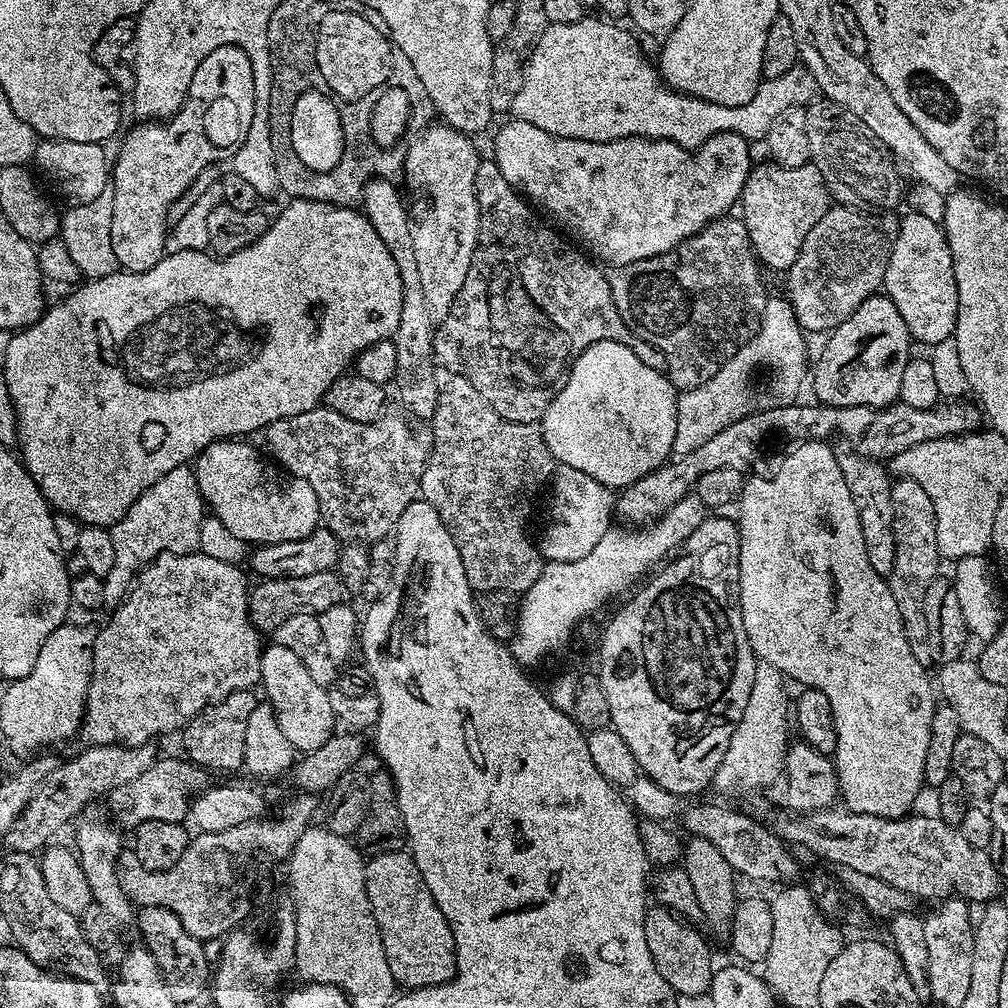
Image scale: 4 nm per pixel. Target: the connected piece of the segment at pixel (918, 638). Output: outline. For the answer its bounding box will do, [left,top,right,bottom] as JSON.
[886,478,942,665]

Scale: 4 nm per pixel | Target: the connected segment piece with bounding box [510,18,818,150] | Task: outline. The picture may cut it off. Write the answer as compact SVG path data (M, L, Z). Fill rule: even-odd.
M608 18L599 19L585 19L583 23L571 25L570 30L549 30L542 34L542 38L538 38L528 56L522 90L518 90L518 98L514 98L510 109L515 119L530 122L562 138L610 142L627 136L647 136L650 140L669 140L695 150L719 132L736 132L749 142L763 141L774 118L778 118L782 110L790 110L790 106L802 108L817 99L814 74L810 74L803 66L786 70L786 74L773 80L761 79L754 98L742 106L718 106L714 102L686 96L683 92L673 92L661 80L657 65L644 57L639 42L635 40L637 37L627 27L619 28L616 25L619 23Z

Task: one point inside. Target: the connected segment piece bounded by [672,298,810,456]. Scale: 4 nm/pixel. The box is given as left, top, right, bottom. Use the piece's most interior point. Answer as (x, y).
(731, 395)

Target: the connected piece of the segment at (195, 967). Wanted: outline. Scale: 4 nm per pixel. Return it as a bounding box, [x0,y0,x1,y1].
[140,906,210,1006]

